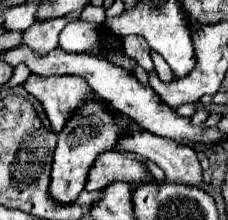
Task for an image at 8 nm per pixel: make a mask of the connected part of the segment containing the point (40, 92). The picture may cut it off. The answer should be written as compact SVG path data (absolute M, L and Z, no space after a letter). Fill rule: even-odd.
M29 75L23 85L31 95L35 95L51 121L51 129L59 133L65 127L65 121L79 111L89 99L97 99L93 89L85 85L85 79L75 75L53 75L53 77L37 77Z

